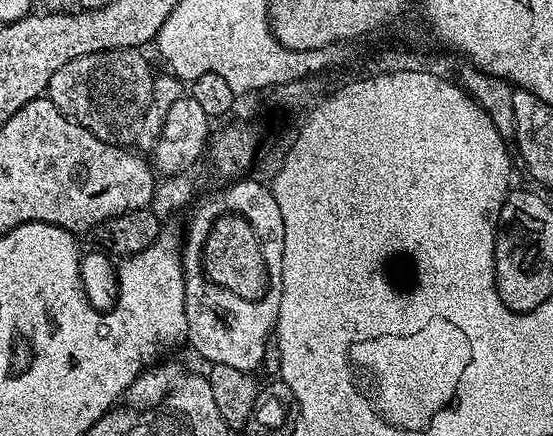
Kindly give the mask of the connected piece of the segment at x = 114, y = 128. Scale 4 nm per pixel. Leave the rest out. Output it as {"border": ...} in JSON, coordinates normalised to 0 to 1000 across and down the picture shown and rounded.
{"border":[[[221,108],[210,117],[161,122],[154,131],[139,131],[125,140],[125,149],[110,149],[110,158],[103,158],[96,177],[89,177],[83,225],[92,227],[96,241],[103,241],[103,250],[123,273],[134,273],[177,319],[210,333],[242,330],[251,317],[251,289],[269,250],[280,202],[280,172],[259,124],[257,115]]]}

